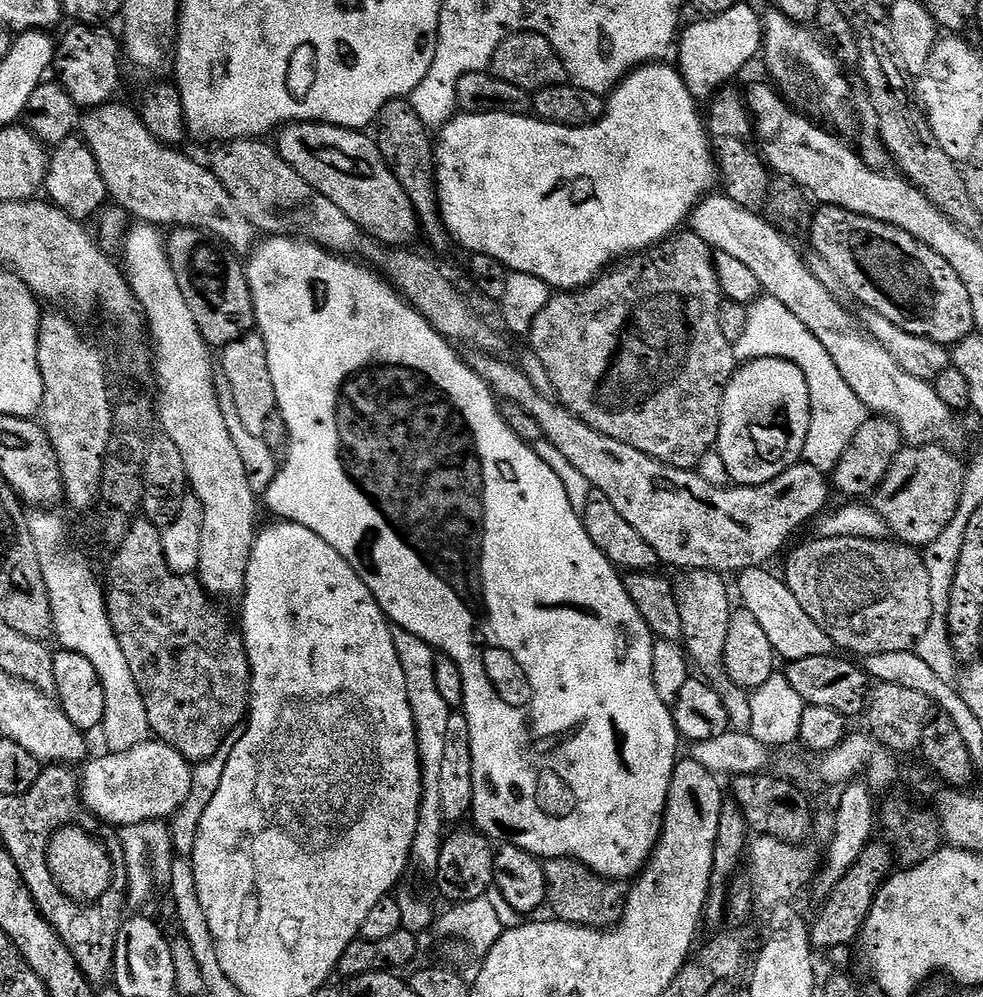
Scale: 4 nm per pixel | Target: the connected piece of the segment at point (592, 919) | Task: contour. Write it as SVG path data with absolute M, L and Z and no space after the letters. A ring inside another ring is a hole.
M544 860L544 877L548 887L547 907L552 907L551 915L557 920L563 920L565 924L577 924L583 928L598 928L607 930L620 922L624 915L624 902L626 892L619 883L605 880L597 872L591 872L585 864L579 864L577 860Z

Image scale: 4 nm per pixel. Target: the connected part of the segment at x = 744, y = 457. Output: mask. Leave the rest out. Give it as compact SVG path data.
M749 360L737 367L731 382L724 387L715 451L720 453L722 462L726 462L733 485L770 482L770 478L778 478L782 470L801 463L809 430L810 410L770 408L764 376L754 372L754 360Z

